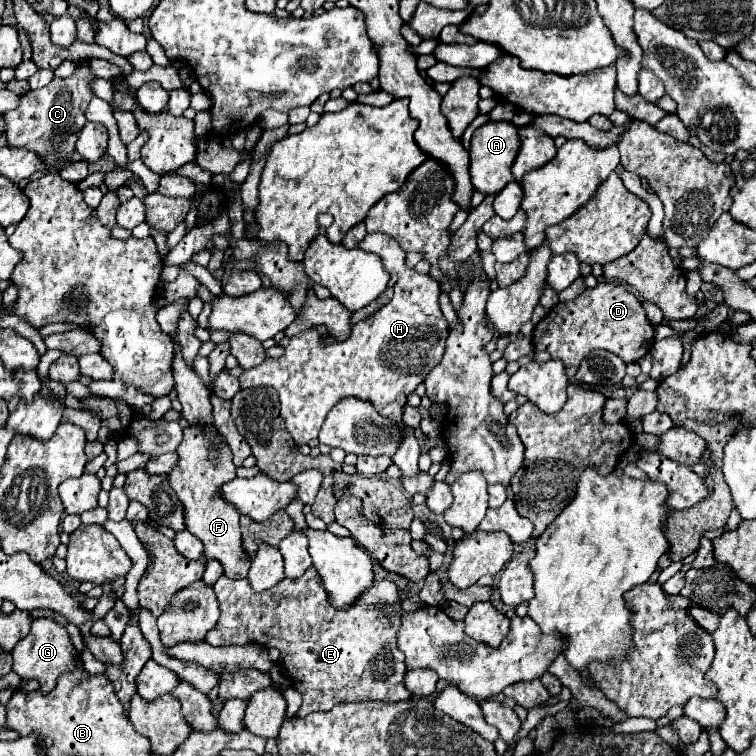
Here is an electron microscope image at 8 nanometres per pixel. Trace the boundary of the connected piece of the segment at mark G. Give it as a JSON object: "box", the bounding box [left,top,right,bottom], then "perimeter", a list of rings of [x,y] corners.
{"box":[11,618,83,692],"perimeter":[[[39,618],[31,624],[29,634],[17,642],[11,650],[13,656],[13,672],[19,674],[23,680],[37,680],[39,692],[49,692],[55,688],[57,678],[65,672],[75,672],[83,666],[81,656],[75,652],[75,646],[69,640],[69,634],[63,626],[53,622],[51,618]]]}

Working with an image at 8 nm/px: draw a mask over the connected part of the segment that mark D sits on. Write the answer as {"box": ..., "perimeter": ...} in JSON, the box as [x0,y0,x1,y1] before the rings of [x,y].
{"box":[533,282,655,378],"perimeter":[[[599,282],[595,288],[587,288],[575,300],[557,304],[549,310],[545,320],[535,326],[533,346],[545,350],[553,360],[561,360],[569,378],[575,376],[579,362],[591,350],[617,352],[627,364],[641,360],[653,346],[655,330],[647,320],[641,300],[627,288],[613,282]]]}

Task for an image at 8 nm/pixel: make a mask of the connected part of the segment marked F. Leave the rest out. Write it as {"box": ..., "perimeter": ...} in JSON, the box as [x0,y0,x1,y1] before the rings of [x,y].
{"box":[169,426,251,578],"perimeter":[[[197,426],[185,428],[183,434],[185,434],[183,442],[177,448],[179,464],[169,474],[169,482],[185,508],[185,526],[193,536],[197,536],[203,542],[203,546],[205,546],[203,560],[221,562],[225,576],[229,576],[229,578],[247,578],[251,558],[243,550],[243,540],[241,540],[241,532],[239,532],[239,512],[217,496],[217,490],[221,488],[221,484],[235,478],[237,468],[233,464],[231,450],[227,446],[223,446],[219,460],[213,466],[213,462],[209,462],[209,458],[207,458],[211,438],[205,432],[201,432],[201,428],[197,428]]]}

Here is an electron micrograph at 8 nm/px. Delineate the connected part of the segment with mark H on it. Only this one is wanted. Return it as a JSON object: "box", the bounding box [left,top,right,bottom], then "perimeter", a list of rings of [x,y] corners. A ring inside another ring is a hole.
{"box":[239,234,449,444],"perimeter":[[[367,234],[361,248],[375,252],[383,268],[397,276],[393,300],[367,320],[357,322],[347,342],[323,346],[317,330],[303,330],[291,338],[285,356],[269,358],[261,366],[245,370],[239,378],[241,388],[273,386],[279,392],[281,417],[295,444],[307,444],[317,438],[329,410],[349,396],[369,400],[379,414],[401,424],[407,394],[441,362],[449,324],[439,308],[439,284],[431,276],[405,268],[403,250],[385,234]]]}

